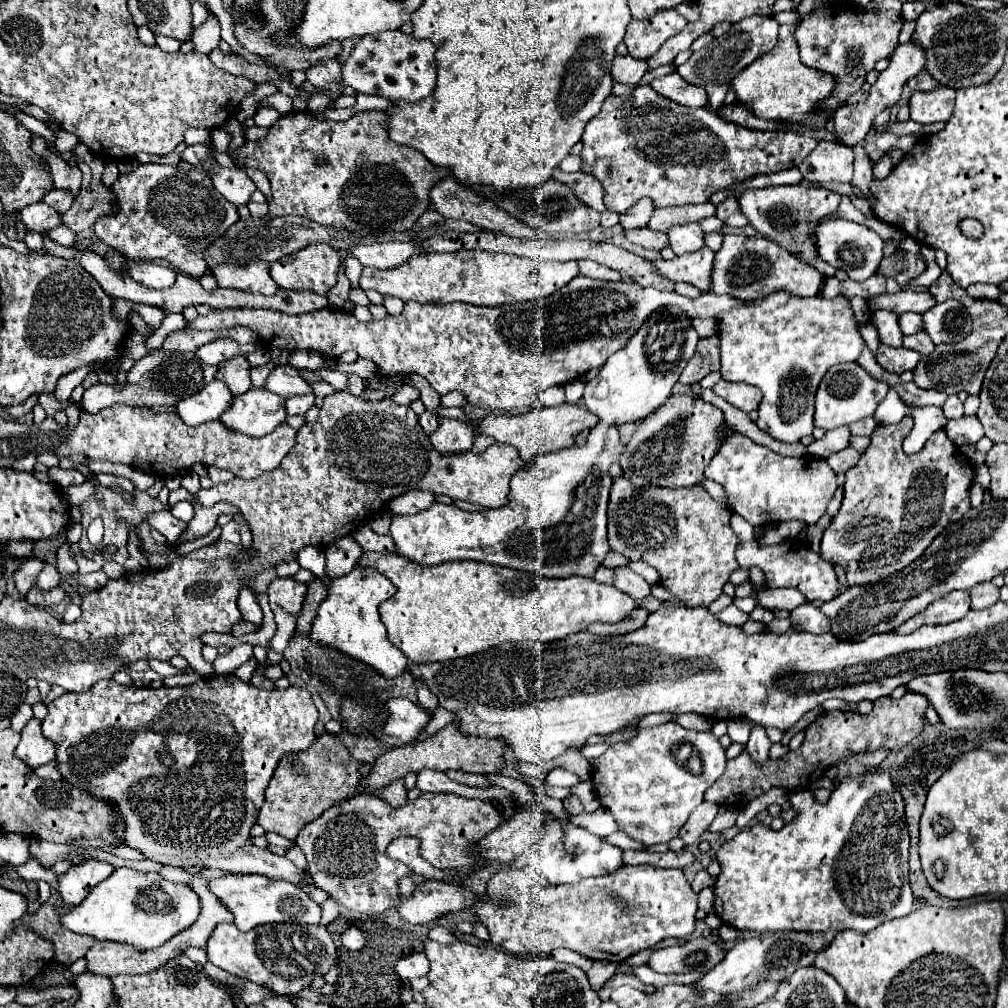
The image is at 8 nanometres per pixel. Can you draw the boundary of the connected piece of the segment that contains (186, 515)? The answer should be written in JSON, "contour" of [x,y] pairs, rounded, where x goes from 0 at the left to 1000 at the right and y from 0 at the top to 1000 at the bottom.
{"contour":[[[180,497],[180,499],[172,501],[168,507],[170,507],[170,511],[172,511],[172,513],[180,515],[182,519],[188,519],[188,517],[191,515],[191,501],[189,501],[188,497]]]}

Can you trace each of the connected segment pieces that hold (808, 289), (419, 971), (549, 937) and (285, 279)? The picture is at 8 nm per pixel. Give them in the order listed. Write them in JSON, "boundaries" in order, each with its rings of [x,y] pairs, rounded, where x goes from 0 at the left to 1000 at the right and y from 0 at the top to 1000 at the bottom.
{"boundaries":[[[[719,233],[715,247],[709,251],[707,257],[703,291],[745,299],[745,297],[755,297],[765,289],[781,287],[785,291],[805,295],[813,291],[814,281],[816,281],[816,273],[809,265],[793,257],[787,257],[787,253],[781,253],[781,249],[777,249],[777,245],[773,245],[771,241],[765,241],[763,237],[755,237],[755,235]]],[[[410,945],[406,949],[400,949],[394,953],[392,963],[398,973],[408,973],[412,969],[422,969],[426,965],[426,953],[422,945]]],[[[520,843],[511,853],[505,862],[497,862],[493,864],[485,874],[483,874],[483,882],[481,882],[481,890],[477,890],[473,896],[471,896],[471,908],[475,910],[475,914],[485,922],[485,930],[487,930],[487,936],[489,938],[495,938],[497,941],[509,945],[509,947],[517,947],[517,949],[531,949],[531,947],[539,947],[539,945],[545,945],[553,939],[561,939],[561,941],[566,941],[570,945],[576,945],[588,953],[608,953],[608,955],[618,955],[620,951],[624,951],[626,947],[630,947],[632,943],[638,943],[638,941],[644,941],[648,938],[652,938],[654,934],[658,932],[664,932],[664,930],[684,930],[688,924],[689,924],[689,906],[691,906],[691,886],[688,886],[678,862],[654,862],[654,860],[648,860],[648,858],[618,858],[614,860],[612,864],[608,866],[602,866],[602,868],[596,868],[596,870],[584,870],[584,872],[578,872],[578,874],[572,874],[572,876],[545,876],[541,870],[533,868],[531,862],[527,862],[523,858],[523,848],[528,845]]],[[[313,241],[273,259],[269,263],[269,275],[281,287],[309,287],[324,293],[334,281],[336,267],[336,251],[324,241]]]]}

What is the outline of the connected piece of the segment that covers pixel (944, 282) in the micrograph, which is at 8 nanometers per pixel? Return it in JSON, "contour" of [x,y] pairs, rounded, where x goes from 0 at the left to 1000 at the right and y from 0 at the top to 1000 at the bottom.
{"contour":[[[936,269],[936,271],[934,271],[934,275],[926,281],[926,285],[924,285],[922,289],[924,289],[928,295],[934,295],[934,297],[936,297],[938,293],[941,295],[941,293],[949,291],[949,289],[951,289],[951,285],[949,285],[949,283],[945,281],[945,277]]]}

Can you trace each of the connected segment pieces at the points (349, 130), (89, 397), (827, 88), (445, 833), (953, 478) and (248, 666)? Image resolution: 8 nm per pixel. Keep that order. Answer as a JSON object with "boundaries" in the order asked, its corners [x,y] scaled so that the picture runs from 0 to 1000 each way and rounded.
{"boundaries":[[[[289,110],[267,126],[263,138],[245,140],[235,148],[235,164],[243,162],[261,170],[269,180],[271,199],[267,201],[269,215],[295,213],[313,219],[320,225],[346,229],[354,235],[378,231],[402,231],[428,203],[426,191],[443,174],[445,168],[426,162],[414,148],[398,146],[386,138],[386,118],[382,110],[354,110],[344,120],[314,118],[305,110]]],[[[156,346],[154,350],[144,352],[138,356],[128,368],[124,380],[112,380],[112,382],[92,382],[84,388],[80,396],[80,406],[86,410],[98,410],[104,404],[110,404],[114,400],[122,400],[128,404],[174,404],[178,398],[193,392],[193,388],[199,388],[205,380],[211,378],[215,364],[203,362],[193,356],[191,350],[176,350],[176,348],[164,348]]],[[[775,25],[771,45],[761,55],[753,57],[749,63],[739,66],[727,78],[725,86],[729,88],[731,98],[735,102],[741,102],[743,108],[753,118],[773,120],[773,122],[779,122],[783,126],[818,128],[818,124],[826,116],[826,110],[824,108],[814,108],[813,102],[826,94],[828,78],[820,72],[803,68],[793,61],[787,31],[789,31],[789,25]]],[[[422,787],[398,803],[388,801],[372,789],[352,789],[305,816],[293,834],[305,850],[305,866],[316,882],[348,904],[372,908],[392,898],[396,888],[394,874],[406,868],[404,860],[386,852],[382,846],[390,832],[398,828],[416,830],[420,852],[434,862],[447,862],[455,860],[455,856],[467,856],[471,848],[463,848],[463,840],[497,816],[499,813],[495,813],[495,807],[483,795],[463,793],[451,787]]],[[[896,414],[888,422],[870,422],[864,432],[864,441],[854,451],[852,459],[838,469],[838,495],[832,509],[824,515],[824,521],[816,529],[814,553],[826,561],[834,561],[840,566],[840,582],[872,578],[884,568],[900,563],[941,519],[947,519],[963,505],[961,485],[967,471],[963,457],[951,449],[936,426],[928,428],[912,449],[896,449],[894,439],[904,426],[904,414]]],[[[249,652],[245,658],[241,658],[241,660],[233,666],[233,670],[235,670],[239,676],[247,676],[249,670],[251,670],[251,666],[253,666],[253,662],[255,662],[255,656],[253,656],[253,652]]]]}

